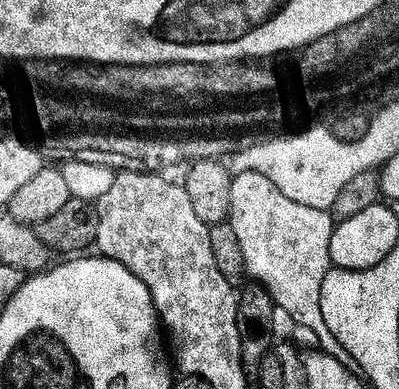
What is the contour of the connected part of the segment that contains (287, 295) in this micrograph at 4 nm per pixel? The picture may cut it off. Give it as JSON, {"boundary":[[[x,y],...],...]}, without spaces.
{"boundary":[[[237,173],[232,183],[230,230],[242,244],[242,256],[248,265],[247,273],[267,290],[284,310],[304,330],[316,337],[323,353],[342,363],[349,361],[346,348],[338,344],[334,332],[326,328],[322,317],[322,284],[333,269],[330,240],[334,218],[329,211],[318,211],[296,204],[275,187],[264,175]]]}

